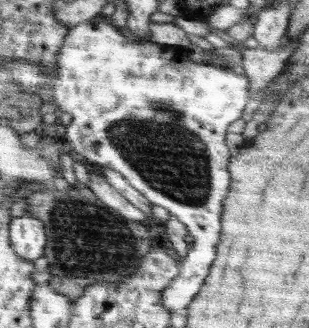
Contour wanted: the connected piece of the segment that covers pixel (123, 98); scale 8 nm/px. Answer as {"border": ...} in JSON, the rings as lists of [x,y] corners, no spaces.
{"border":[[[101,18],[92,22],[75,25],[67,32],[67,37],[63,40],[63,44],[59,47],[59,52],[55,54],[55,73],[57,78],[51,80],[51,97],[53,102],[63,112],[72,115],[72,121],[66,125],[66,145],[69,147],[76,159],[80,159],[87,163],[90,167],[104,166],[113,169],[117,173],[121,173],[123,177],[137,191],[141,192],[152,203],[152,205],[160,205],[167,209],[170,215],[179,218],[188,230],[188,234],[195,238],[193,244],[190,245],[188,253],[183,261],[179,262],[177,278],[162,292],[163,306],[167,310],[184,312],[191,301],[199,294],[199,289],[203,286],[203,281],[207,278],[207,273],[211,269],[211,263],[215,259],[215,245],[218,246],[221,235],[221,217],[223,212],[223,200],[227,197],[230,186],[230,173],[228,165],[233,153],[225,144],[224,135],[227,133],[227,127],[241,118],[243,109],[249,100],[249,78],[245,74],[233,73],[226,69],[219,69],[212,63],[209,65],[197,65],[189,59],[189,51],[184,46],[164,46],[152,41],[132,42],[125,37],[125,33],[113,24],[108,25]]]}

